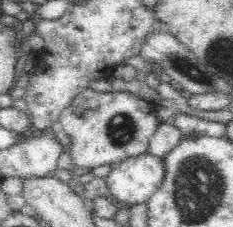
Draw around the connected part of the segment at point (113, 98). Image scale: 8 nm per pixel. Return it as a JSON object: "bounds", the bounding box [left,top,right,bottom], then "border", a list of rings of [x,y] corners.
{"bounds":[58,87,162,169],"border":[[[86,87],[61,112],[58,125],[74,139],[74,144],[69,147],[72,160],[79,167],[92,169],[146,153],[150,140],[162,124],[156,113],[157,106],[158,102],[148,102],[148,99],[126,90],[98,92]]]}

